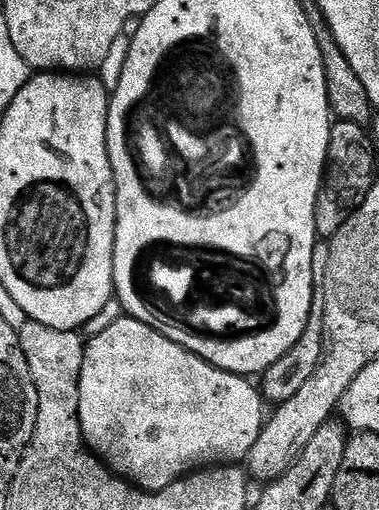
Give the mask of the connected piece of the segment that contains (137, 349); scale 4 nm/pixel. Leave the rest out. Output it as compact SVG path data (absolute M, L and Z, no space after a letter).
M123 314L119 320L112 322L112 326L108 326L108 330L89 337L86 344L84 366L80 370L80 414L78 415L85 447L93 452L115 476L125 478L135 488L141 488L144 492L159 492L172 486L172 482L181 480L183 476L189 476L192 472L205 470L211 466L241 465L249 457L252 446L256 446L256 438L260 438L264 423L262 393L255 385L253 388L250 384L253 383L247 377L225 372L204 362L204 358L184 350L184 346L180 346L168 338L164 338L164 334L152 330L152 326Z

